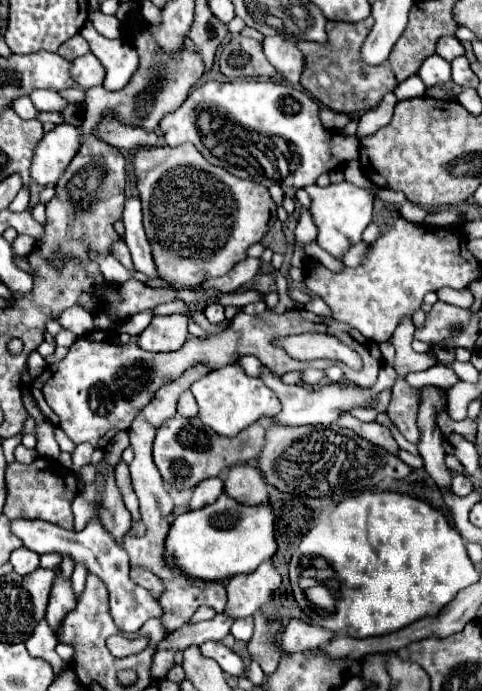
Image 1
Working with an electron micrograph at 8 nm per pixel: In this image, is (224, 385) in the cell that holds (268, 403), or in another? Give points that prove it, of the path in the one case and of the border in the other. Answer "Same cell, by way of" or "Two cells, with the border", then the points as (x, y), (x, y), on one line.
Same cell, by way of (246, 397)

